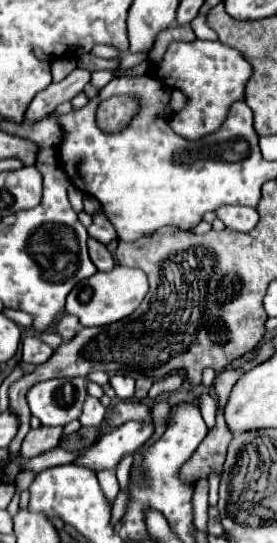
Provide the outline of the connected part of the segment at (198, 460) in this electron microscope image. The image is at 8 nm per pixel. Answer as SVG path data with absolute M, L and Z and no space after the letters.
M217 412L215 428L209 430L209 434L199 444L193 458L181 468L181 478L197 482L199 478L209 476L213 470L221 474L227 454L227 444L229 444L229 430L227 426L221 426L221 412Z

